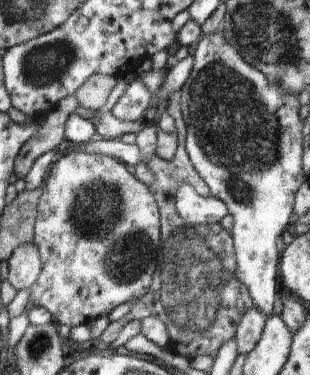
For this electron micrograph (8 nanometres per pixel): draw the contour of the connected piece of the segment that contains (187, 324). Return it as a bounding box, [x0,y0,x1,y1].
[99,91,254,359]

